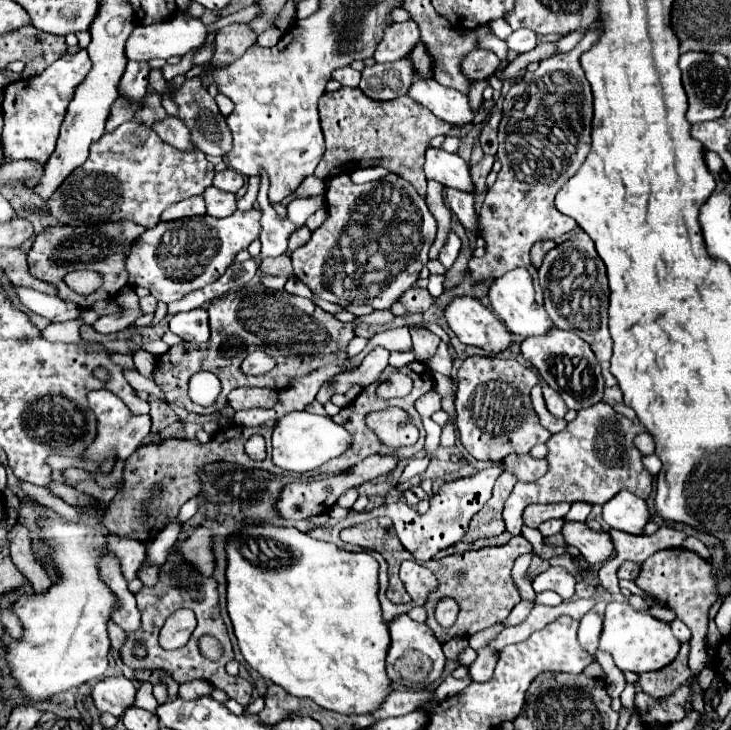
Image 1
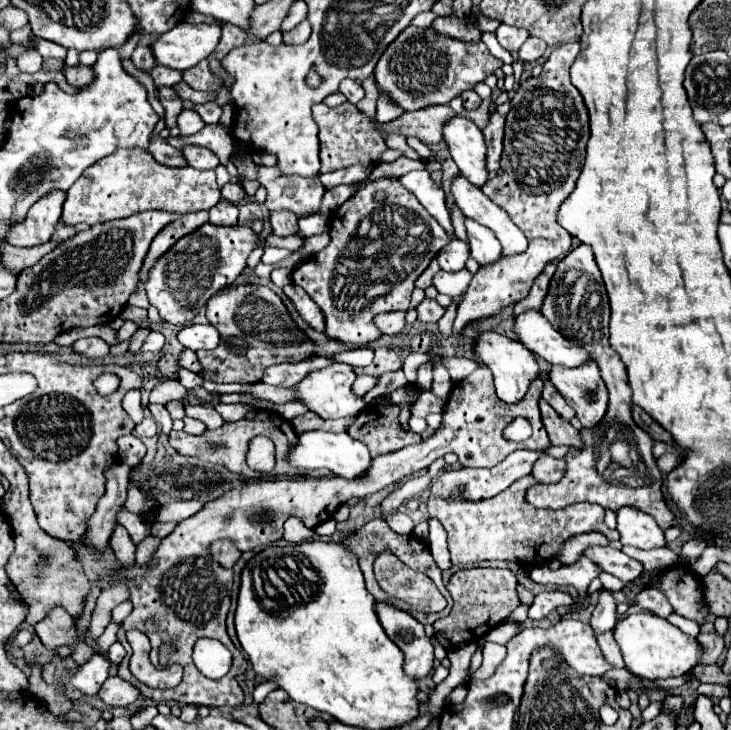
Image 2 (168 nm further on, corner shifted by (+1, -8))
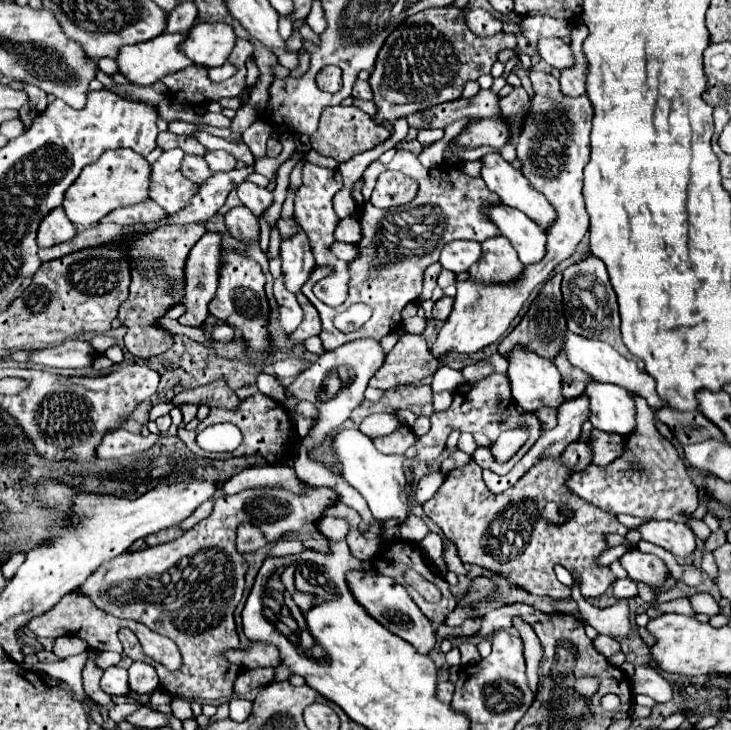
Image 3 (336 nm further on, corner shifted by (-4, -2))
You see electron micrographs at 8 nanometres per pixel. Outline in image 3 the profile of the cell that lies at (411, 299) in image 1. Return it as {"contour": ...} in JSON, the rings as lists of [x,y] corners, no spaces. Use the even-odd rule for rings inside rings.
{"contour":[[[441,297],[433,305],[433,317],[439,319],[439,321],[445,321],[449,317],[451,309],[453,309],[453,297]]]}

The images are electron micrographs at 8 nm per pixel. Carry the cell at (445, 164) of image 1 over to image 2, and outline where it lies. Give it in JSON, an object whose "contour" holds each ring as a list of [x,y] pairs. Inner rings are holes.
{"contour":[[[462,175],[452,181],[452,197],[468,219],[474,219],[476,223],[482,223],[484,227],[490,227],[490,231],[494,231],[494,235],[502,243],[504,255],[520,255],[522,251],[526,251],[528,239],[514,225],[508,213],[494,201],[490,201],[482,193],[482,189],[468,183]]]}

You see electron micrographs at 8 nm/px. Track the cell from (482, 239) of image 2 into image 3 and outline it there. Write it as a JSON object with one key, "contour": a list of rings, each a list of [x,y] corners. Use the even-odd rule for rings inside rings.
{"contour":[[[489,237],[481,243],[483,255],[481,259],[469,269],[471,279],[477,281],[511,281],[523,263],[517,259],[515,249],[505,237]]]}

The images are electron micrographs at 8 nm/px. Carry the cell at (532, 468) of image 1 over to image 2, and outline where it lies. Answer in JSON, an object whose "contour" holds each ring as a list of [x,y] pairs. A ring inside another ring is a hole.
{"contour":[[[544,455],[536,461],[536,465],[532,469],[532,477],[536,477],[540,483],[558,483],[562,479],[564,471],[566,471],[566,461],[564,459]]]}

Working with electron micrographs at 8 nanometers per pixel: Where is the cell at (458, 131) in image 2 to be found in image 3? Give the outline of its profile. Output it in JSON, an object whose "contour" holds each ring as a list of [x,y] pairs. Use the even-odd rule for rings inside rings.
{"contour":[[[499,153],[483,155],[481,163],[481,177],[485,185],[493,193],[497,193],[505,205],[521,209],[535,223],[539,223],[541,229],[545,229],[545,225],[555,219],[555,211],[551,209],[551,205],[547,205],[547,199],[535,193],[535,189],[527,185],[527,179],[519,173],[519,169],[511,167],[511,163],[507,163]]]}

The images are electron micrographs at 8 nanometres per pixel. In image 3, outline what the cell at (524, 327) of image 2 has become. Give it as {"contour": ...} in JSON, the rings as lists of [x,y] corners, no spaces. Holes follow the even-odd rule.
{"contour":[[[565,333],[563,337],[563,345],[561,345],[561,353],[565,353],[567,361],[577,367],[577,369],[583,369],[585,373],[589,373],[593,379],[597,381],[607,381],[607,383],[615,383],[615,385],[621,385],[623,389],[627,391],[633,391],[641,397],[647,399],[647,403],[651,405],[651,409],[659,409],[665,405],[665,401],[661,401],[655,393],[655,383],[651,381],[651,377],[647,377],[645,371],[639,371],[635,361],[629,361],[625,357],[621,357],[611,345],[603,343],[603,341],[595,341],[595,339],[585,339],[581,335],[575,335],[575,333]]]}

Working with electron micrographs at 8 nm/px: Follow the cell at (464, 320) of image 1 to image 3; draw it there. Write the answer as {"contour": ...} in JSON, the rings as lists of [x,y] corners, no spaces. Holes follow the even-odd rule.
{"contour":[[[515,345],[509,353],[507,353],[507,377],[511,381],[511,393],[517,401],[517,405],[521,405],[523,409],[531,411],[531,409],[539,409],[543,405],[561,405],[563,403],[563,395],[561,395],[561,377],[557,367],[553,365],[553,361],[537,355],[535,351],[531,353],[531,349],[527,349],[525,345]]]}

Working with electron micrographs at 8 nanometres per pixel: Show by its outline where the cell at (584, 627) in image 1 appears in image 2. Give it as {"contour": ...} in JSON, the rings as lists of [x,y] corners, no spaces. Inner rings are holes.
{"contour":[[[602,589],[598,605],[592,613],[590,625],[594,627],[596,633],[600,633],[600,631],[606,631],[606,629],[612,629],[616,621],[618,621],[616,619],[616,601],[614,601],[614,597],[608,589]]]}

